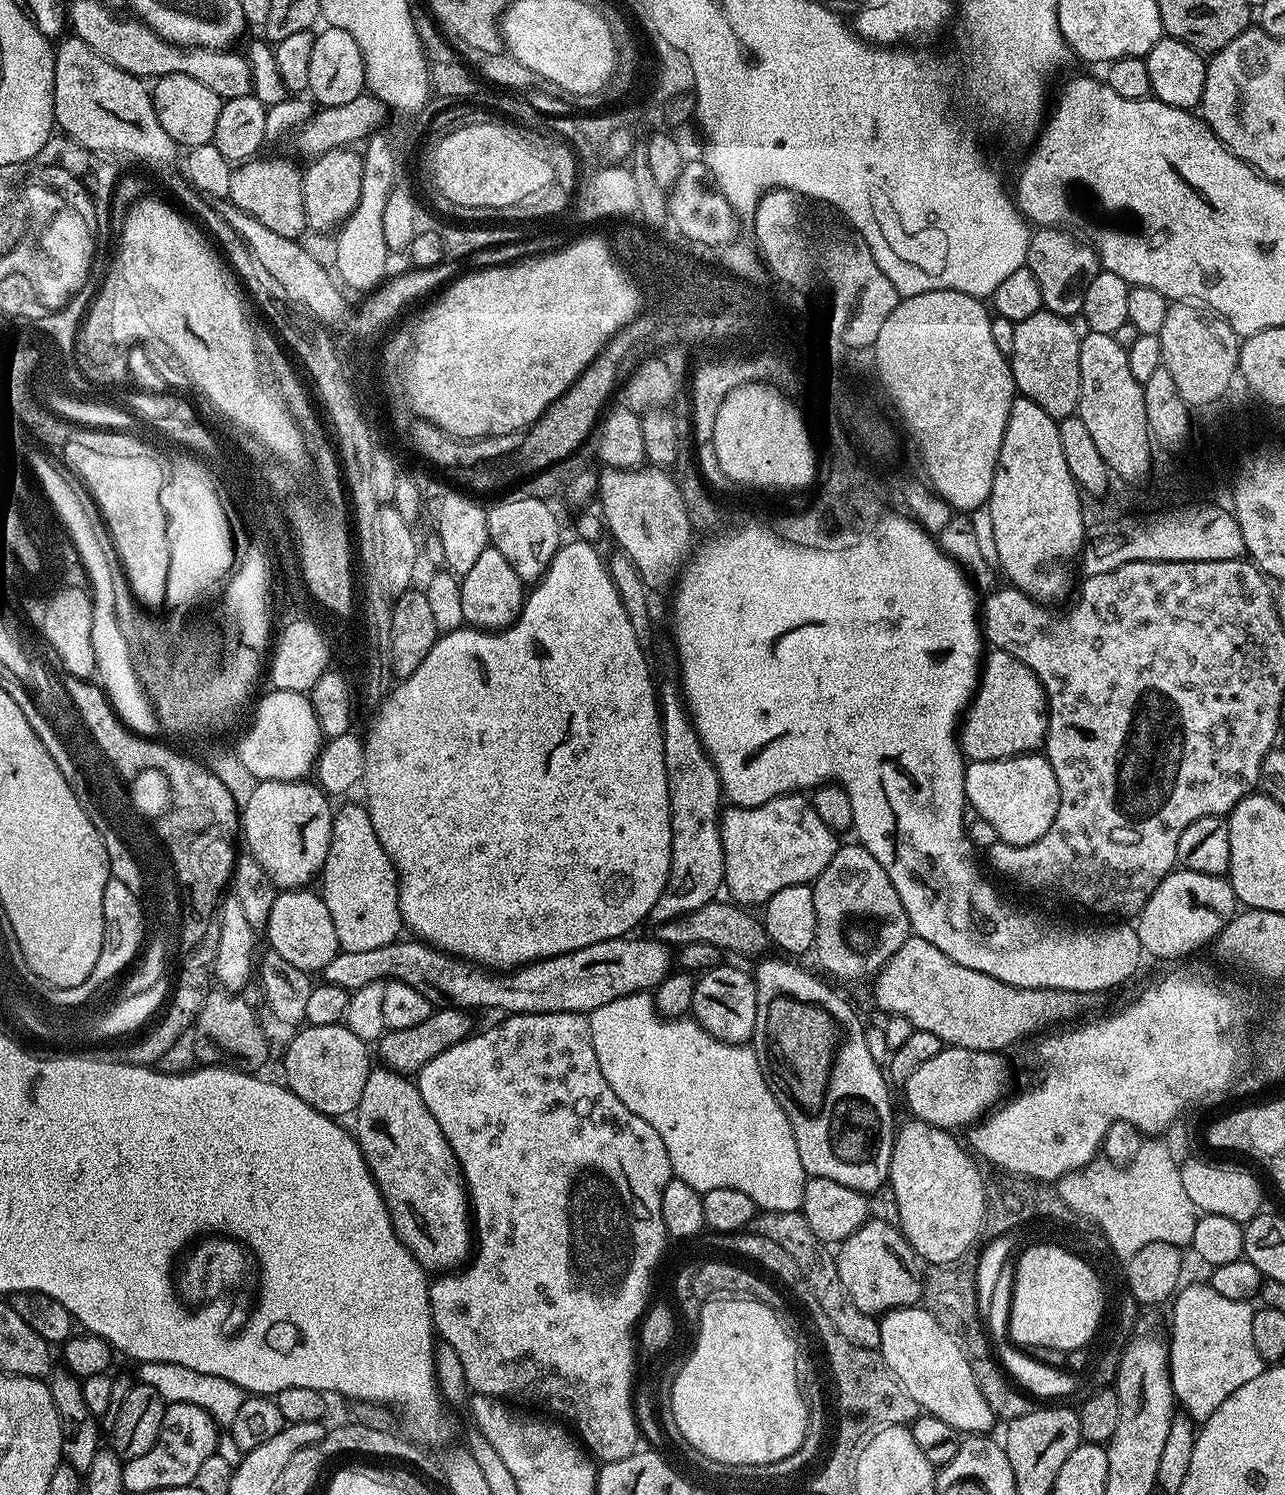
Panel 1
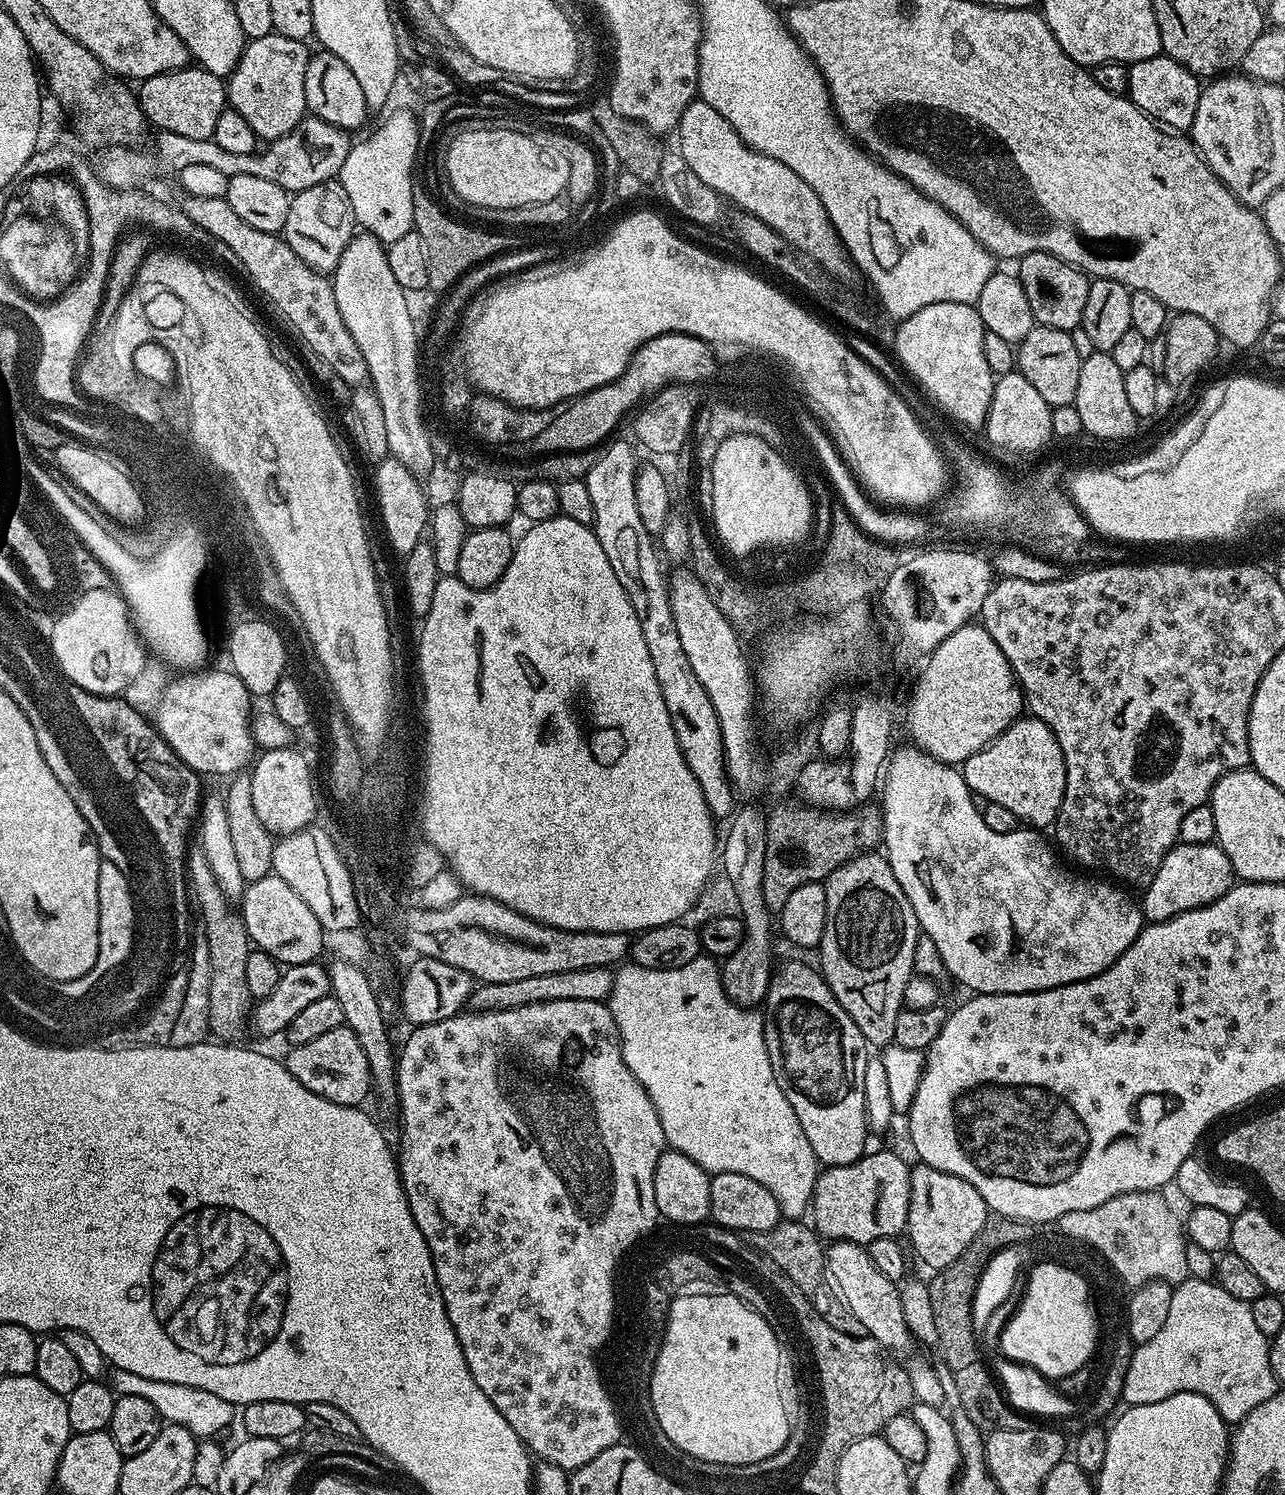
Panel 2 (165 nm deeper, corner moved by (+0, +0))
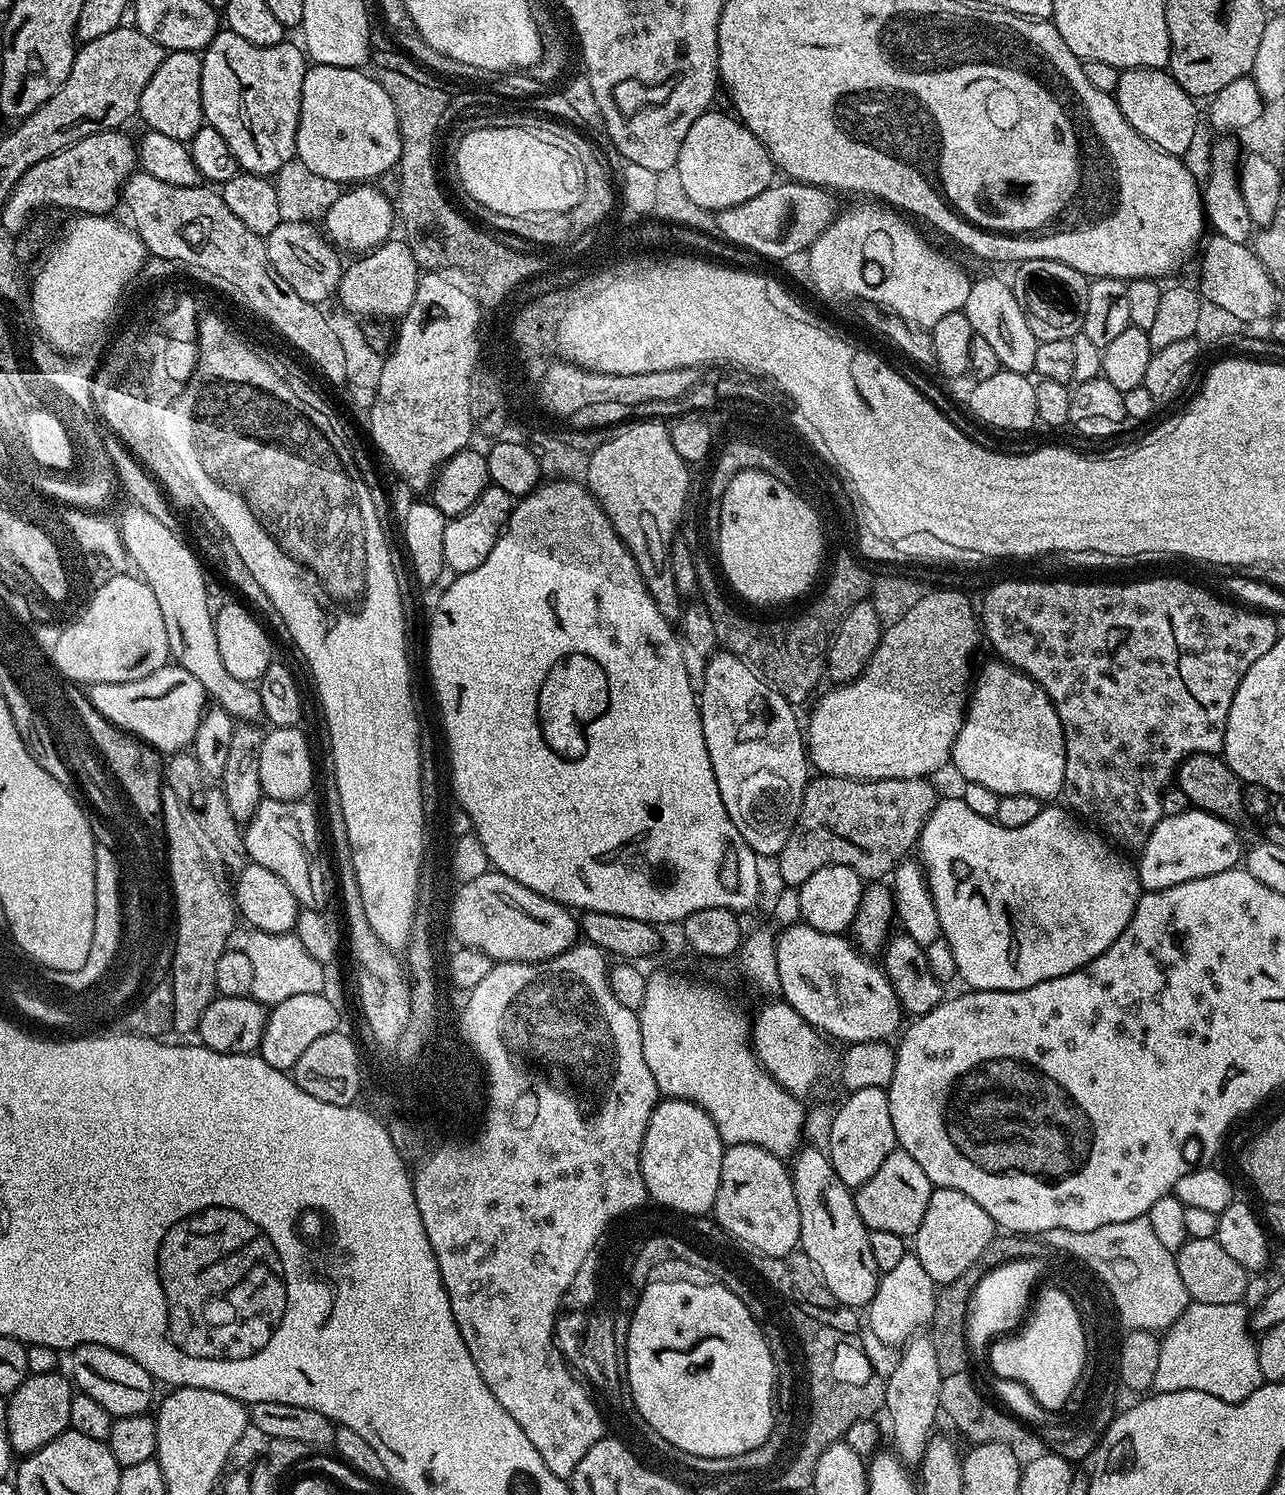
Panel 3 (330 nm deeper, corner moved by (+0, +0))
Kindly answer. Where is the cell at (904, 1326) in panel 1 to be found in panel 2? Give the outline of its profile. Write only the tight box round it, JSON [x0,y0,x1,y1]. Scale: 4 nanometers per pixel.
[826,1240,908,1350]

